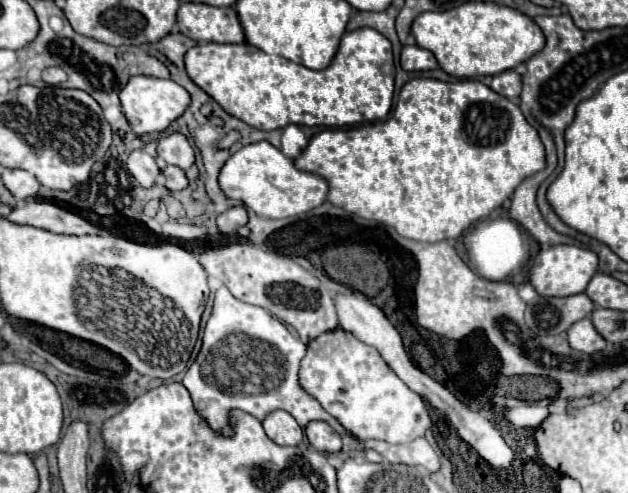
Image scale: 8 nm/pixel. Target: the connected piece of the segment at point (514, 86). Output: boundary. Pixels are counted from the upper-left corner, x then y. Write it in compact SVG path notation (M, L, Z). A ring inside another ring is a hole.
M508 69L504 73L494 75L490 87L502 97L516 99L520 95L520 91L522 91L522 81L520 81L520 75L514 69Z

